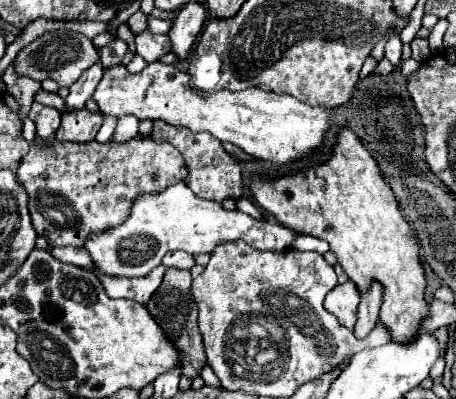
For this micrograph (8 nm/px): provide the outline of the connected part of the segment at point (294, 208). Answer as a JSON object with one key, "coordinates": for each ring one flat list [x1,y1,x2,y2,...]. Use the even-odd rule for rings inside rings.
{"coordinates":[[349,127,337,131,331,155,323,163,275,179,253,177,249,189,257,205,269,211,277,221,283,221,283,225,291,225,291,229,299,229,299,233,325,239,331,245,331,251,337,255,339,265,359,287,359,291,365,291,373,279,383,285,383,305,379,321,391,331,391,337,395,341,407,341,407,337,411,337,411,333,419,329,419,321,427,315,427,303,423,299,425,275,419,261,419,245,409,229,409,223,397,207,393,191,383,181,375,159]]}

